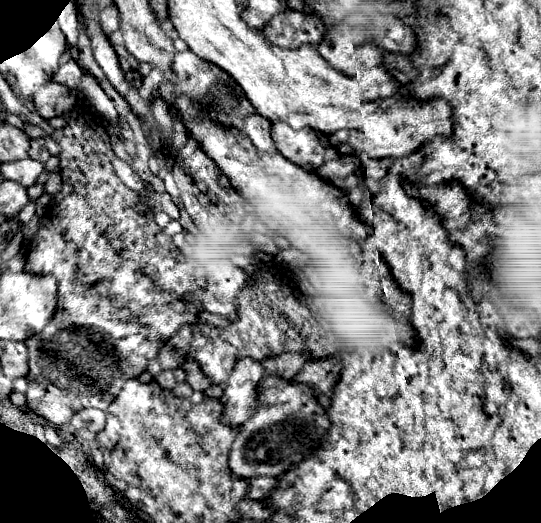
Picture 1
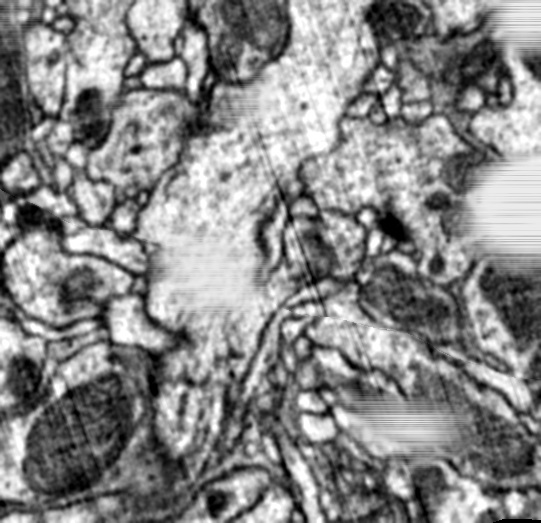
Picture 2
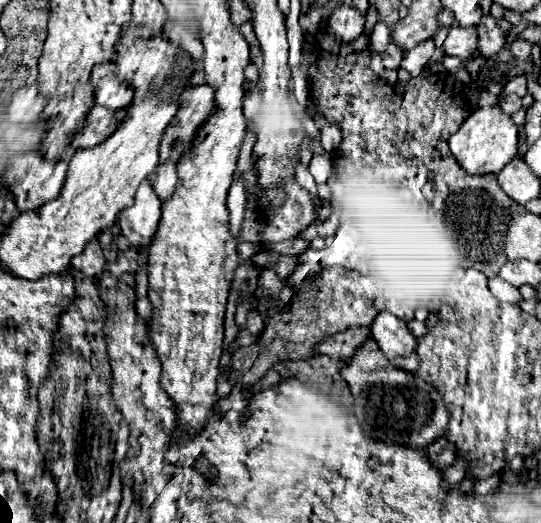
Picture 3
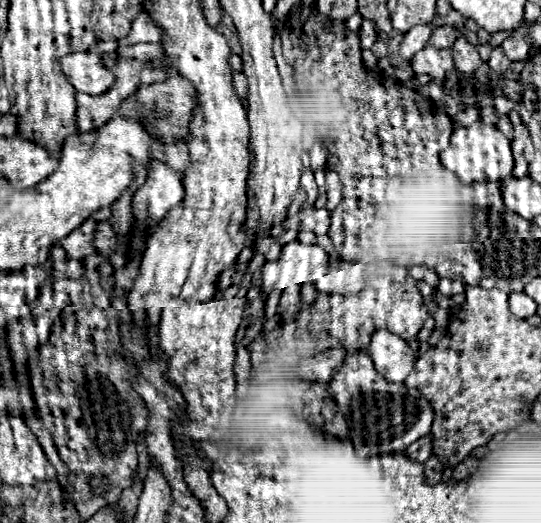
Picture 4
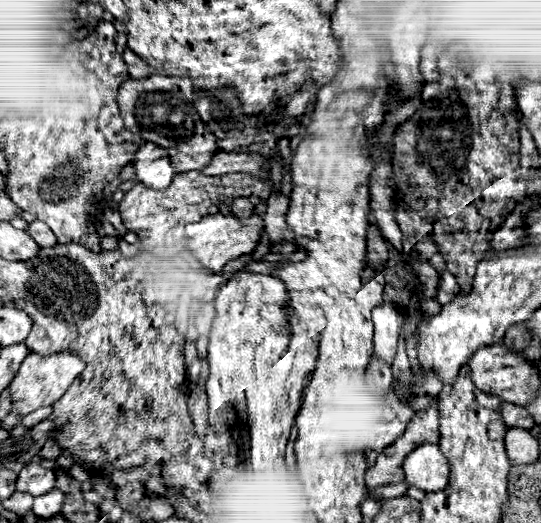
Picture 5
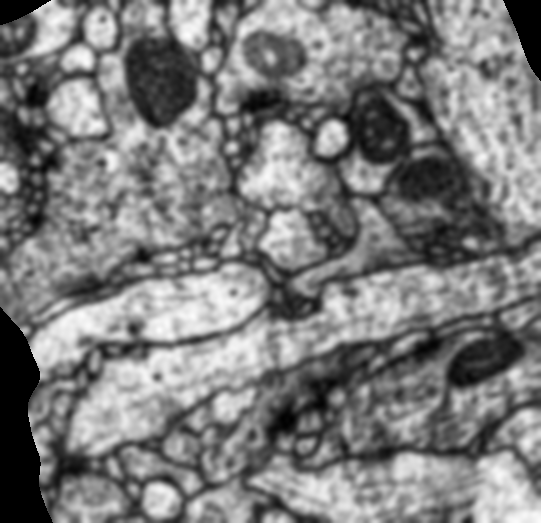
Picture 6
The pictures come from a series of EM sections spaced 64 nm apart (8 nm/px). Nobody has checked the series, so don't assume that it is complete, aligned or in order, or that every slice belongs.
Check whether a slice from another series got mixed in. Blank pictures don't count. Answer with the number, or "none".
2

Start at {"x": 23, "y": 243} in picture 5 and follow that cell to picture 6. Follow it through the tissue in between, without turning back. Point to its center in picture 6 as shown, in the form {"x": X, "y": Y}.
{"x": 190, "y": 12}

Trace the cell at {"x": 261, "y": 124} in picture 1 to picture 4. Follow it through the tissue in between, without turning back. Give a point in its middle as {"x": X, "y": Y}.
{"x": 175, "y": 156}

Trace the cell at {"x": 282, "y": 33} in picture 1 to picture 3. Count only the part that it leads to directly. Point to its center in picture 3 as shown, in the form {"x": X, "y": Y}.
{"x": 101, "y": 125}

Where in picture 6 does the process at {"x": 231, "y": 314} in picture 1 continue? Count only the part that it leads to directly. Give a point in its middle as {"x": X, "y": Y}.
{"x": 292, "y": 243}

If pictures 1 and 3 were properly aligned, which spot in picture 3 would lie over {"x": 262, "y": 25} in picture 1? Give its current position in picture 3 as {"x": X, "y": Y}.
{"x": 115, "y": 109}

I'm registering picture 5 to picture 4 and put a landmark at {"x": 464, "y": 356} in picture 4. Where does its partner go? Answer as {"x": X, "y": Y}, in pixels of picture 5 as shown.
{"x": 78, "y": 171}

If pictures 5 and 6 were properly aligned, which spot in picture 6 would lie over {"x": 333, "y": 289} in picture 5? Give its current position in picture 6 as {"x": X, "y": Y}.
{"x": 277, "y": 346}

